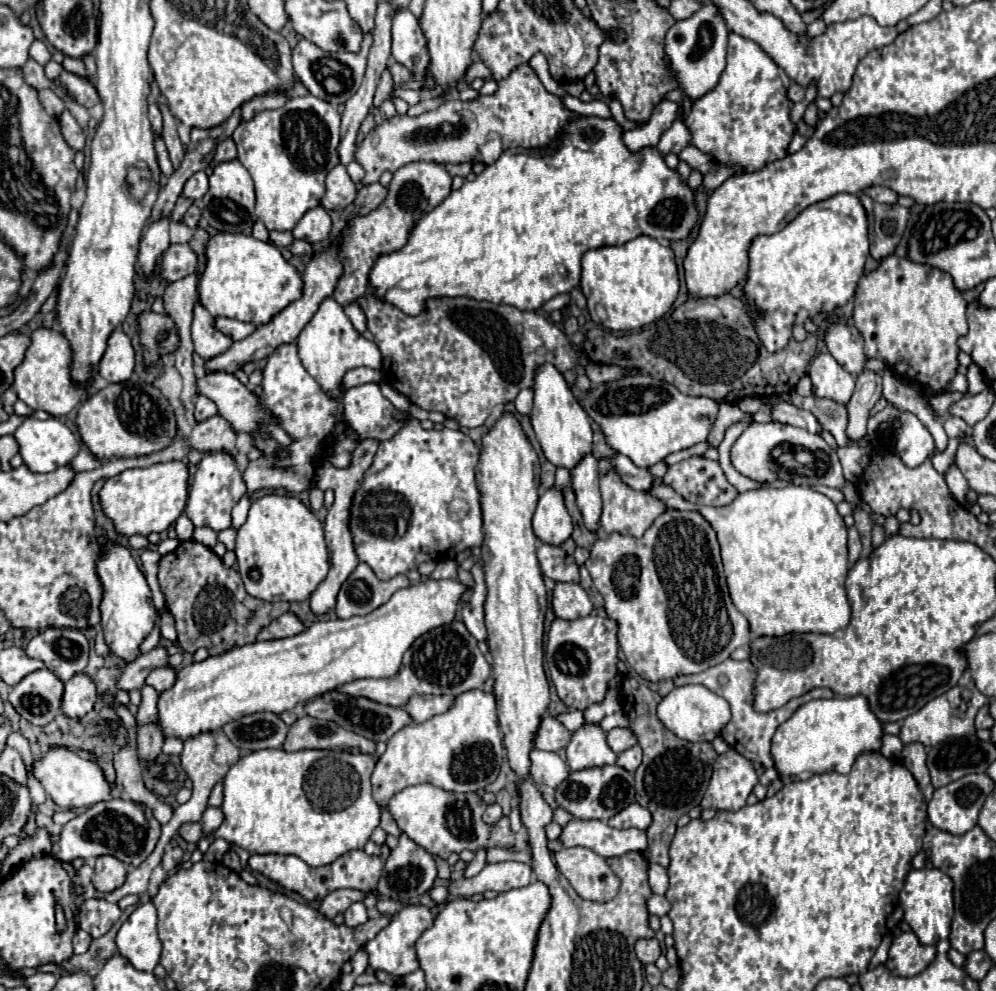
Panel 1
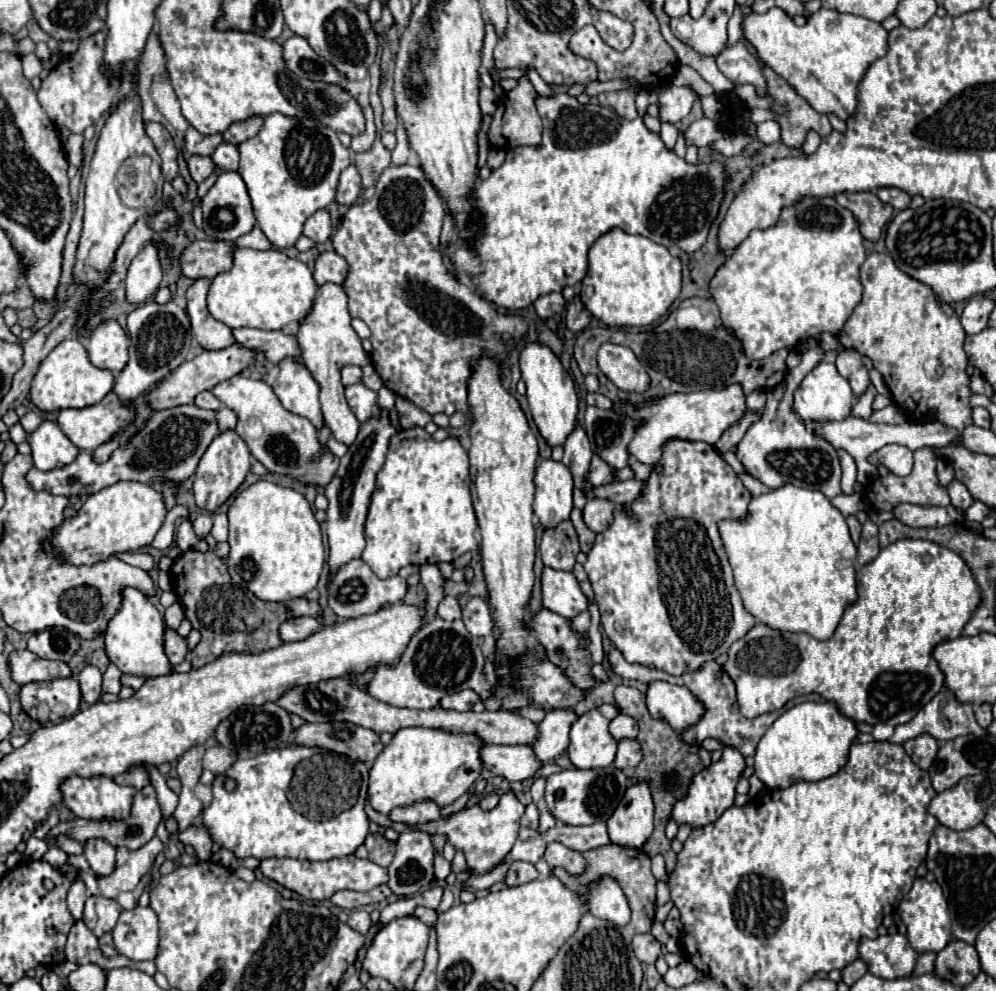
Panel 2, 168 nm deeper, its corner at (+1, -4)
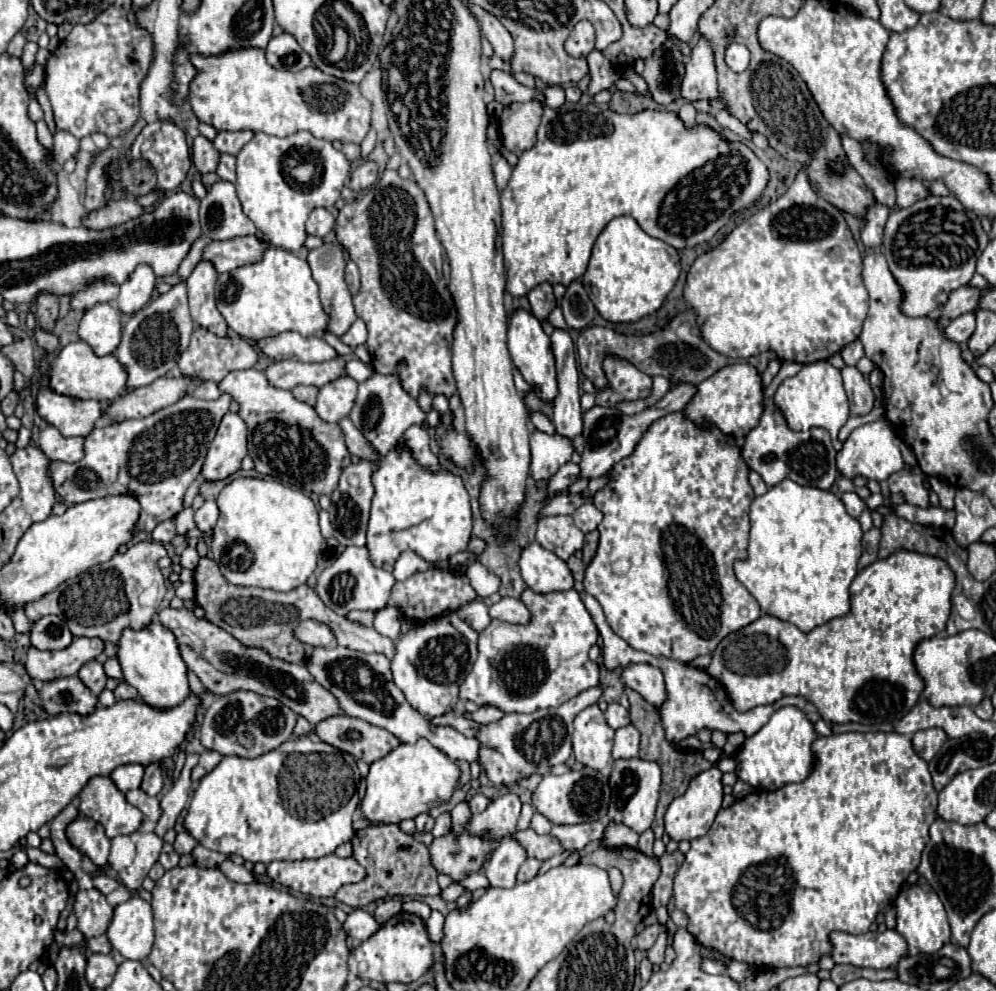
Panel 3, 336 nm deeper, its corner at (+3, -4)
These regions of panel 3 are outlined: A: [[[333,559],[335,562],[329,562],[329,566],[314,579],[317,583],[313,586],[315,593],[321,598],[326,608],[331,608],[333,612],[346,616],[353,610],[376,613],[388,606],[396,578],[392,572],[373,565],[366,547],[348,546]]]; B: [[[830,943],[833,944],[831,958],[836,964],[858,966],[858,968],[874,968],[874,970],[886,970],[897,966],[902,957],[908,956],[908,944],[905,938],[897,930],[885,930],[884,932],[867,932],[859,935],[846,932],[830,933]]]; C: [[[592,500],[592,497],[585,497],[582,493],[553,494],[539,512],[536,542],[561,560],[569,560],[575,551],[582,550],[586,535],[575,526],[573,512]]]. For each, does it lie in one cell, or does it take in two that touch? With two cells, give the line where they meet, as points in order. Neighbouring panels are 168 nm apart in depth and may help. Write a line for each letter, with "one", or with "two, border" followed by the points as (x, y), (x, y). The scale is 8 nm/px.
A: one
B: one
C: two, border (572, 515), (545, 515), (539, 519)

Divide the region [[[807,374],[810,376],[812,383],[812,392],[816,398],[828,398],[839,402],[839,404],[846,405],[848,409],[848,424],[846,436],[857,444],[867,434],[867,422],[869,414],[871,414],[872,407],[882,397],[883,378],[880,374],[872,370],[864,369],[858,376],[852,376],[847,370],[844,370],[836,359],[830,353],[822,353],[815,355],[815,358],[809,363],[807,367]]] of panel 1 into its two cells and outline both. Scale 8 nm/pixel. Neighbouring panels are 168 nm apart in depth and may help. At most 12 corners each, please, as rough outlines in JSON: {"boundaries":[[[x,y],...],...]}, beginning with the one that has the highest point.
{"boundaries":[[[830,353],[807,367],[816,398],[848,404],[855,376]],[[864,369],[846,408],[846,436],[857,444],[867,434],[883,378]]]}

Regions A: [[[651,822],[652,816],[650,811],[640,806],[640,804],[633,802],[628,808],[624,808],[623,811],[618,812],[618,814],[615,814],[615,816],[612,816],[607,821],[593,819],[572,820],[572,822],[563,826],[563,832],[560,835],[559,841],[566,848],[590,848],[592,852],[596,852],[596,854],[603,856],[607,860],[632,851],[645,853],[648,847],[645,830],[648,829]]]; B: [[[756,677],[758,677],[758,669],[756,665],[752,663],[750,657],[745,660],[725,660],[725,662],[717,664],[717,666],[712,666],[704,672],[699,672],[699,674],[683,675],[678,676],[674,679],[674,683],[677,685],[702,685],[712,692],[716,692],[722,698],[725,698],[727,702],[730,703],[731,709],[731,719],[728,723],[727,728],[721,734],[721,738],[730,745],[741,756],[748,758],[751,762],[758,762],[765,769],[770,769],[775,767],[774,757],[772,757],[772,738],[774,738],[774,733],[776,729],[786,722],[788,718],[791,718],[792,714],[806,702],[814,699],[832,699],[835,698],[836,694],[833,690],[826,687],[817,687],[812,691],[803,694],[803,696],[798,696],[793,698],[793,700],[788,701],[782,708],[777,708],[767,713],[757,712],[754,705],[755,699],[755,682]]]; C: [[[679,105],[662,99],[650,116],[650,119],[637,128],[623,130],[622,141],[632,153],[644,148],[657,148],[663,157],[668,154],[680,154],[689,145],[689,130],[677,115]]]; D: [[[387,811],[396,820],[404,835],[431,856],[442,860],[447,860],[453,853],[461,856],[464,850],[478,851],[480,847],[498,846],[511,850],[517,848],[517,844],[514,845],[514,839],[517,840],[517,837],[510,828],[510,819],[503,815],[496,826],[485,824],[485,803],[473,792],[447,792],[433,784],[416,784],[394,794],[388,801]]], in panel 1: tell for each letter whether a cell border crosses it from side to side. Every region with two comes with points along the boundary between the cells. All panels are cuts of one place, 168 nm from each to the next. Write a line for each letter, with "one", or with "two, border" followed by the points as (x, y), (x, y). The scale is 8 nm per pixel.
A: two, border (607, 821), (611, 827), (638, 827), (644, 830)
B: one
C: two, border (677, 117), (661, 134), (655, 147)
D: one

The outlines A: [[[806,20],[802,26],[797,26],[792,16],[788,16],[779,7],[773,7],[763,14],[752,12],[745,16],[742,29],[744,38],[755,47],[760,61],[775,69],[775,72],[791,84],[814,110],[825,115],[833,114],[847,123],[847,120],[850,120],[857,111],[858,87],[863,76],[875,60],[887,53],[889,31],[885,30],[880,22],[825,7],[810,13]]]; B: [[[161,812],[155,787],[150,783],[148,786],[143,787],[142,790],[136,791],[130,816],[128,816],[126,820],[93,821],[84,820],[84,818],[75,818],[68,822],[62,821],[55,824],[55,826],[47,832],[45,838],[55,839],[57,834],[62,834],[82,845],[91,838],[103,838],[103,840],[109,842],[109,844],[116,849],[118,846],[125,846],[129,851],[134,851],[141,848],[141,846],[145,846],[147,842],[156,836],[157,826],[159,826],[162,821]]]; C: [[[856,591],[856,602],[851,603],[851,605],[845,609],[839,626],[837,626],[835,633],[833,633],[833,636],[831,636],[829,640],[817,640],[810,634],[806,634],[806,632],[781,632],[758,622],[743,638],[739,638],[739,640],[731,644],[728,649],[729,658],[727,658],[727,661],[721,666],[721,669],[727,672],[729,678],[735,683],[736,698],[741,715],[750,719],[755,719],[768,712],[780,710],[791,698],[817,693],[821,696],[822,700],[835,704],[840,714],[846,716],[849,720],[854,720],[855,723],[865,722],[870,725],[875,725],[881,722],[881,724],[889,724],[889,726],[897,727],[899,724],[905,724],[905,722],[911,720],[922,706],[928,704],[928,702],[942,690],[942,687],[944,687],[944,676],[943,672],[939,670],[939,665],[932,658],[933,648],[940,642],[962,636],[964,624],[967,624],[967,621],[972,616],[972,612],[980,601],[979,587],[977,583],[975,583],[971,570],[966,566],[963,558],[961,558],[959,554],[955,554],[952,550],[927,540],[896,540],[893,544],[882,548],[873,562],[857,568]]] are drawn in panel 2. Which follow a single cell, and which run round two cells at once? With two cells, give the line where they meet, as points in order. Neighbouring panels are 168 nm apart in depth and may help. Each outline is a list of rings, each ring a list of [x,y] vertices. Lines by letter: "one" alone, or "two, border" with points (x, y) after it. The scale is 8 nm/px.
A: one
B: one
C: one

